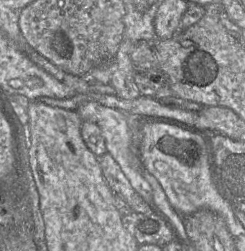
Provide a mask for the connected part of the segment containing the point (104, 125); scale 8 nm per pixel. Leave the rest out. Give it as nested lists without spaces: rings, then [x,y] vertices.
[[[95,100],[82,104],[78,107],[76,112],[81,117],[82,121],[90,121],[99,126],[105,140],[107,152],[110,153],[118,163],[133,189],[149,204],[154,213],[163,218],[165,222],[172,227],[173,224],[170,219],[156,206],[153,200],[152,188],[141,173],[141,168],[144,166],[137,154],[137,149],[133,146],[132,132],[129,129],[126,115],[117,109],[104,106]]]

